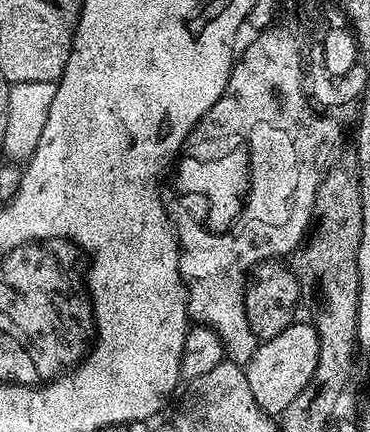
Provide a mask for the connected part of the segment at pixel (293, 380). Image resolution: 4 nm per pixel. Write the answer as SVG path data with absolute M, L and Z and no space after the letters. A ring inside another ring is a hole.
M294 321L290 327L283 329L283 333L279 333L279 337L271 337L257 343L251 361L244 364L245 376L247 385L251 385L251 393L255 397L255 401L269 416L280 416L281 412L287 409L287 405L291 405L291 401L295 401L295 397L299 397L299 393L303 393L303 389L307 389L307 385L319 365L319 353L319 337L312 322L309 321L305 321L305 323Z

